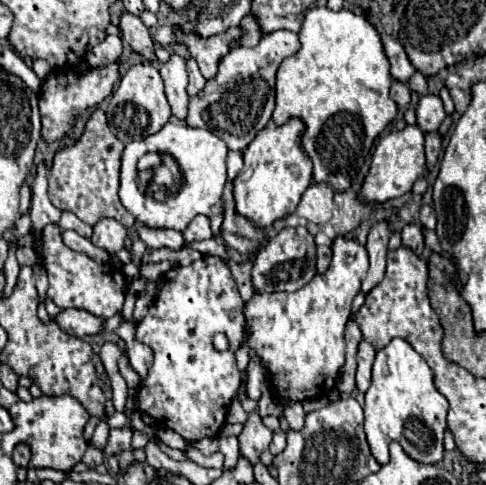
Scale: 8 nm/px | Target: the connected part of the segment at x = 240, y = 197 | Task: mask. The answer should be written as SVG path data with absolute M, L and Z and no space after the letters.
M292 118L282 126L270 124L256 134L244 152L244 168L234 182L236 212L260 228L292 214L300 204L302 192L312 184L312 162L300 144L304 128L300 118Z

